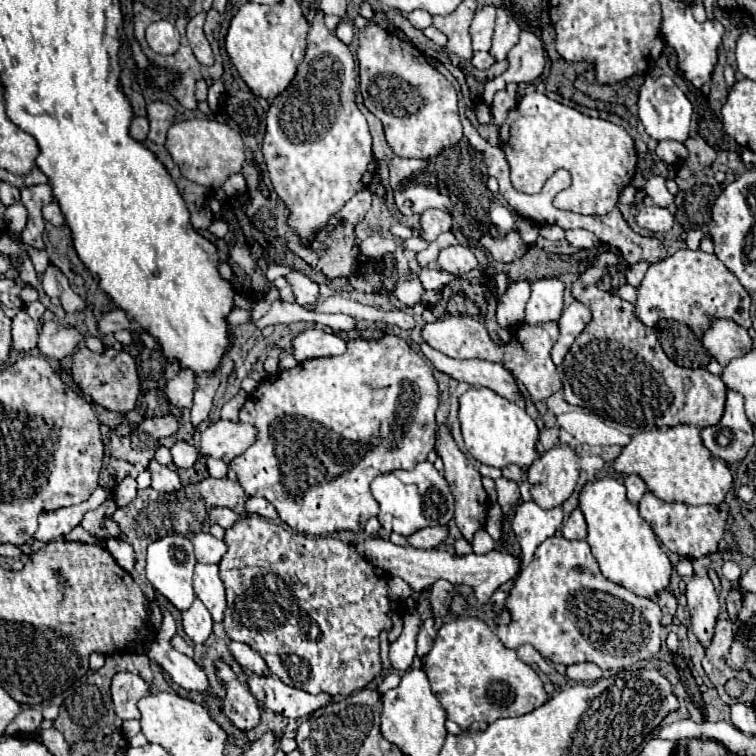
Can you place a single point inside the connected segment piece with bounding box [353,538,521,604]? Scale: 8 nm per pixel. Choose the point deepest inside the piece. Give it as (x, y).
(483, 574)

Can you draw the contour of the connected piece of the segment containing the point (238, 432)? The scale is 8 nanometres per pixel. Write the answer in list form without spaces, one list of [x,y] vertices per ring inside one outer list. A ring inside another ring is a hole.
[[[219,420],[211,424],[199,438],[201,454],[221,458],[223,462],[231,462],[241,456],[257,438],[257,428],[247,422],[231,422]]]

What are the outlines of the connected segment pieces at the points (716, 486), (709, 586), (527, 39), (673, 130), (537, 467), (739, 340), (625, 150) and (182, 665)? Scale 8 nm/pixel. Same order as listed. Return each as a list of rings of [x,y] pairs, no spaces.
[[[683,424],[665,430],[641,432],[631,438],[631,444],[623,448],[615,460],[615,470],[621,474],[639,474],[647,488],[665,502],[687,502],[693,506],[721,504],[733,486],[733,474],[729,464],[713,456],[703,440],[701,430],[693,424]]]
[[[707,556],[695,558],[693,560],[695,572],[685,588],[687,606],[689,606],[689,614],[691,614],[691,626],[703,646],[711,640],[715,618],[719,616],[717,592],[715,592],[715,586],[707,574],[709,564],[711,564],[711,560]]]
[[[521,32],[519,44],[509,52],[507,60],[509,68],[501,76],[503,82],[533,82],[545,70],[543,42],[531,32]]]
[[[645,76],[641,88],[639,88],[639,120],[645,126],[645,132],[655,140],[679,140],[685,142],[689,134],[689,122],[693,114],[693,106],[687,100],[687,96],[675,86],[671,76]]]
[[[559,444],[541,454],[527,470],[533,500],[543,508],[561,506],[579,480],[579,454],[569,444]]]
[[[711,318],[701,342],[707,354],[721,366],[727,366],[737,356],[745,356],[753,348],[749,332],[729,318]]]
[[[539,92],[525,94],[509,112],[501,126],[501,148],[511,166],[515,190],[539,194],[555,170],[567,168],[573,182],[553,198],[553,206],[591,216],[603,216],[617,206],[619,194],[631,184],[637,166],[633,138],[621,126],[583,116],[575,108],[563,106]]]
[[[155,599],[155,603],[161,609],[165,611],[162,613],[162,624],[157,630],[157,638],[155,642],[151,644],[147,656],[151,660],[155,660],[169,676],[175,684],[183,686],[185,690],[191,690],[191,692],[199,692],[199,694],[213,694],[213,690],[209,688],[209,680],[205,676],[205,672],[191,660],[187,658],[185,654],[177,652],[169,640],[171,636],[177,634],[177,622],[173,618],[173,614],[168,612],[163,603]]]

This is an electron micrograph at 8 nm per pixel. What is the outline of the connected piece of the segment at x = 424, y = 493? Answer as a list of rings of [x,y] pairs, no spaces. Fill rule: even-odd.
[[[421,462],[415,470],[393,470],[389,474],[379,474],[371,482],[371,492],[381,506],[377,516],[381,527],[389,532],[409,536],[425,526],[435,526],[439,520],[453,518],[455,498],[449,482],[431,462]]]

